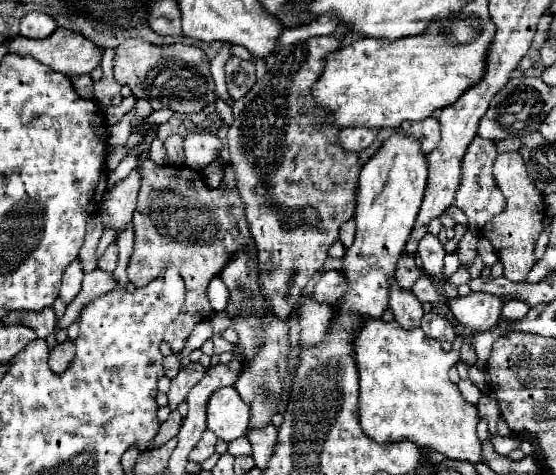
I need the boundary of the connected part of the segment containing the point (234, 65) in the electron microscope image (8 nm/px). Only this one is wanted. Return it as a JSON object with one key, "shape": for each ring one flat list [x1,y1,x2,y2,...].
{"shape":[[230,57,226,63,226,85,228,85,228,93,234,101,242,99,250,87,254,85,256,75,254,75,254,63,252,61,244,61,238,57]]}

